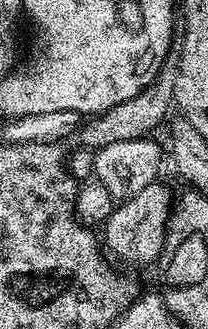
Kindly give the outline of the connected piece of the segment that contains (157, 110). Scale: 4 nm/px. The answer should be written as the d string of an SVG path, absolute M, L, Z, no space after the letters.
M169 57L165 59L163 67L156 74L156 80L147 89L118 105L114 105L109 111L91 118L80 127L78 138L80 137L81 141L84 142L81 144L88 149L99 149L110 145L112 142L142 139L152 133L150 131L154 130L160 122L163 121L164 123L169 118L170 112L168 113L168 110L173 110L179 68L179 58Z

